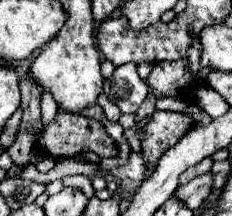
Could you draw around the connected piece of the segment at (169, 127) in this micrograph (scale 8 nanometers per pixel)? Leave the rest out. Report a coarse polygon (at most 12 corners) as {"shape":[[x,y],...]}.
{"shape":[[154,111],[142,157],[152,167],[192,127],[192,117]]}

